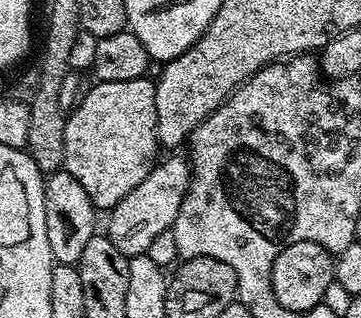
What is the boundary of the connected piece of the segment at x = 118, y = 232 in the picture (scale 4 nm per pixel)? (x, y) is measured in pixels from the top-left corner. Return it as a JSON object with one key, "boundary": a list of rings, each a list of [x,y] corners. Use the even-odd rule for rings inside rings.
{"boundary":[[[177,153],[170,159],[162,158],[154,163],[153,168],[108,212],[109,228],[107,234],[115,249],[127,256],[143,255],[148,252],[151,241],[159,237],[159,233],[170,230],[179,213],[179,205],[183,205],[183,197],[189,192],[189,181],[191,168],[188,158],[177,156]],[[165,159],[165,160],[164,160]]]}

